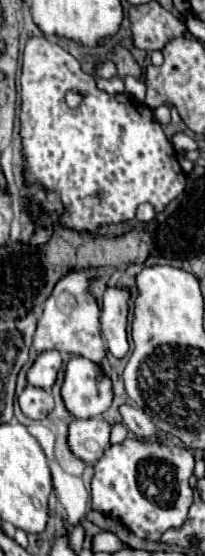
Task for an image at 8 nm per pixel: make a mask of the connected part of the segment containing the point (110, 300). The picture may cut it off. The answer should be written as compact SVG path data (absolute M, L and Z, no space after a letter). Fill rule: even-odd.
M109 286L103 294L101 332L107 342L107 350L115 358L123 358L129 352L129 344L127 344L129 296L131 294L125 286Z

